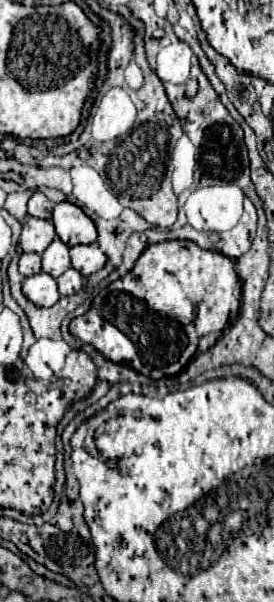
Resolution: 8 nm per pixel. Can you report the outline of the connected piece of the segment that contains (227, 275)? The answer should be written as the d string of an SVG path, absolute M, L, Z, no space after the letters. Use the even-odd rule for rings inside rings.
M167 240L147 246L135 266L93 300L95 304L89 308L89 312L77 316L69 324L71 334L95 346L101 354L105 354L107 360L125 364L139 374L159 380L163 376L179 374L189 360L197 358L201 352L205 352L205 348L211 348L221 332L229 328L233 320L237 320L241 306L241 282L231 258L213 250L203 250L189 240Z

